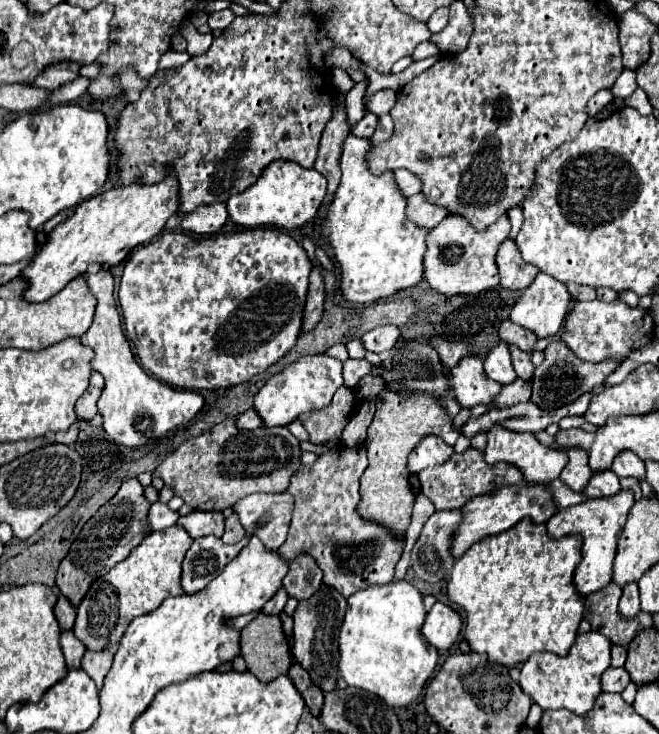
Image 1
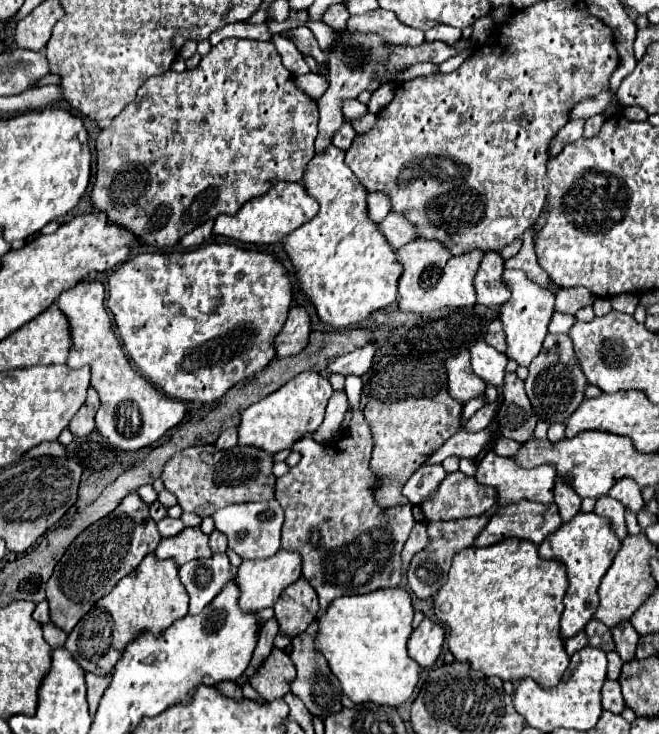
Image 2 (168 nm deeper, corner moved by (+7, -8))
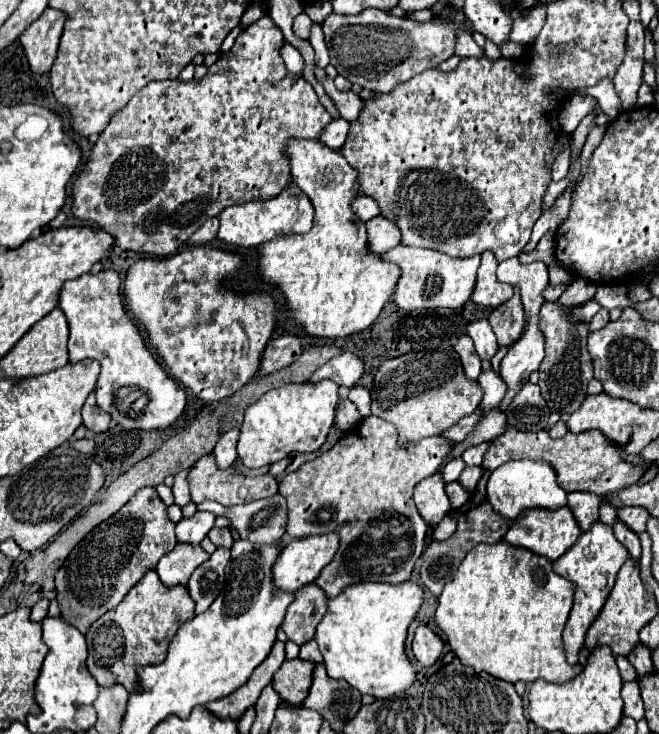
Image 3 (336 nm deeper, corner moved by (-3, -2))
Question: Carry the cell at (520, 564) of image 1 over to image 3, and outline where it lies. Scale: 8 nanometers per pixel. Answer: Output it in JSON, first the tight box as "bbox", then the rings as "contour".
{"bbox":[435,541,581,683],"contour":[[[499,541],[495,545],[477,545],[463,559],[453,581],[445,585],[439,595],[435,613],[437,627],[447,635],[447,643],[463,665],[471,665],[477,673],[485,671],[509,683],[535,683],[537,679],[549,683],[565,683],[573,679],[581,665],[569,665],[561,641],[561,631],[573,605],[573,585],[553,571],[547,557],[529,553],[523,547]]]}

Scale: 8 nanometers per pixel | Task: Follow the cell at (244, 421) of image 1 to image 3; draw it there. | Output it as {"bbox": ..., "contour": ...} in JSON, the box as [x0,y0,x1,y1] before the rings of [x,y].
{"bbox":[213,429,239,469],"contour":[[[231,429],[217,441],[217,445],[213,449],[213,457],[215,457],[215,463],[219,469],[229,469],[233,465],[233,461],[237,459],[237,453],[235,453],[237,439],[239,439],[239,429]]]}

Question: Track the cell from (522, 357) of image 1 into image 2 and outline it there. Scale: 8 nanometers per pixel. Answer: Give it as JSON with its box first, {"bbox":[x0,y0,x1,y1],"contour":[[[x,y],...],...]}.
{"bbox":[497,373,539,441],"contour":[[[517,373],[505,375],[505,385],[501,391],[503,405],[497,415],[501,435],[515,441],[529,441],[533,437],[533,429],[539,419],[533,413],[533,407],[523,389],[523,381],[517,377]]]}

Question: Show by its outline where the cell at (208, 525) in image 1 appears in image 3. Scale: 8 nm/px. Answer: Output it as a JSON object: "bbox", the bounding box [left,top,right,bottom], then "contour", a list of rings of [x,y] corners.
{"bbox":[157,543,209,587],"contour":[[[177,543],[175,549],[159,561],[157,575],[165,587],[187,585],[191,573],[207,559],[209,555],[199,545],[179,545]]]}

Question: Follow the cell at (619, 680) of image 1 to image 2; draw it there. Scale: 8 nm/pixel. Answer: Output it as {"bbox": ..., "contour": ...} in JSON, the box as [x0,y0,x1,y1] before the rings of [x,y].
{"bbox":[601,681,625,713],"contour":[[[605,681],[603,689],[601,689],[601,697],[603,697],[603,709],[607,711],[615,711],[621,713],[625,703],[623,703],[623,695],[621,695],[621,687],[619,681]]]}

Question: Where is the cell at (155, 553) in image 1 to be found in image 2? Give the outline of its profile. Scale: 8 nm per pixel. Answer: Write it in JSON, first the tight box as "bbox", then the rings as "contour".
{"bbox":[65,553,189,675],"contour":[[[147,553],[141,565],[121,579],[109,595],[105,595],[91,611],[85,615],[69,633],[65,649],[73,659],[91,673],[105,675],[113,671],[115,663],[121,657],[121,651],[131,643],[141,631],[161,633],[175,619],[181,619],[187,613],[189,595],[179,581],[177,565],[173,559],[157,559],[155,553]]]}

